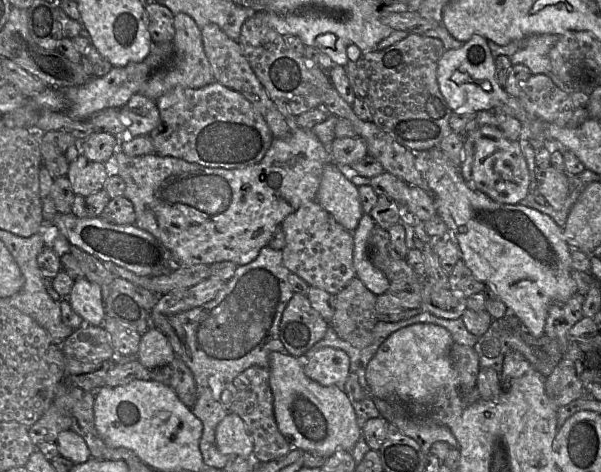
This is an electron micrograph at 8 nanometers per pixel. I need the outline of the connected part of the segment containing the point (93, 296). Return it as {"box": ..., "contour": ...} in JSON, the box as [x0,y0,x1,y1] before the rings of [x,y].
{"box":[68,278,105,326],"contour":[[[86,278],[75,280],[68,301],[84,322],[92,326],[103,325],[105,312],[100,285]]]}

